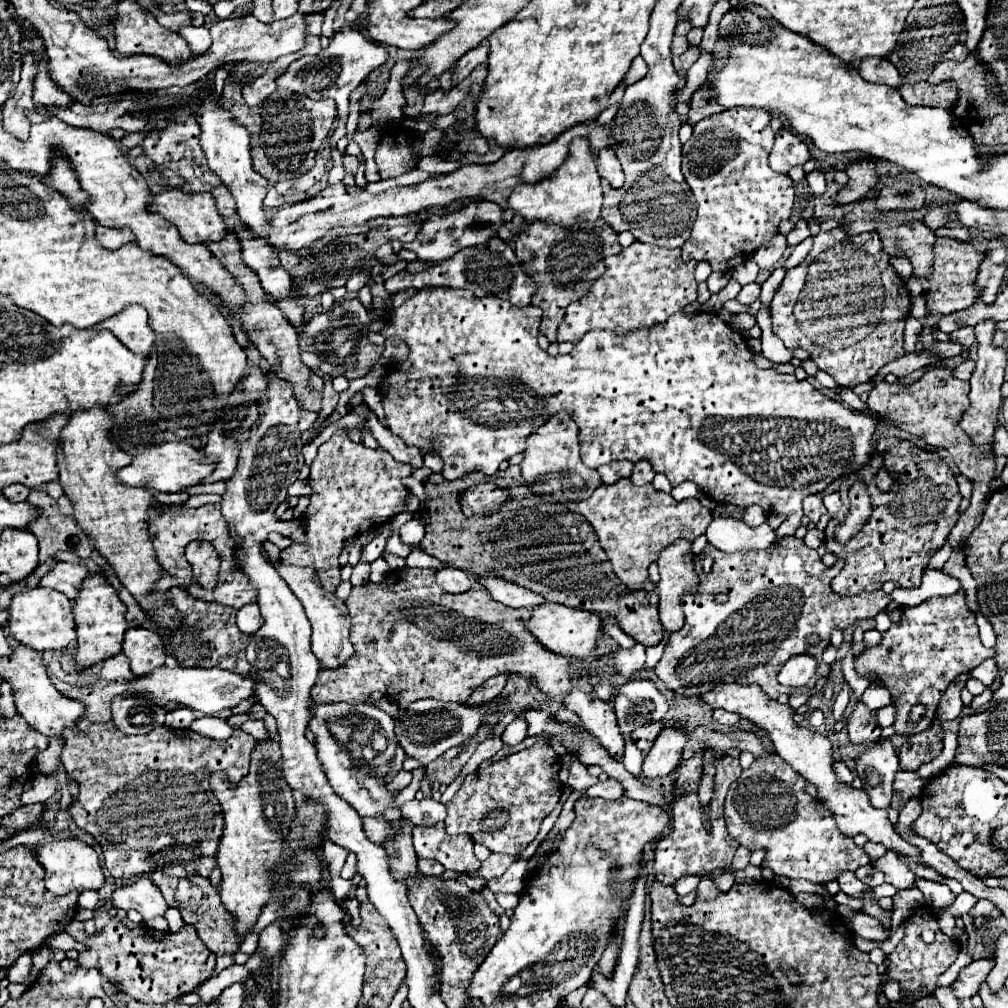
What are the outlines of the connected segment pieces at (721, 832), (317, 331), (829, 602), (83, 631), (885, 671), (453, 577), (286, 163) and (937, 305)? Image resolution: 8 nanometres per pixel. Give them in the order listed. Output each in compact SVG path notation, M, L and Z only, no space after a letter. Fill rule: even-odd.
M704 750L694 752L692 758L682 760L678 770L674 772L674 798L672 798L672 830L668 836L660 838L656 844L656 858L654 858L654 874L662 884L674 884L678 878L694 874L694 876L708 876L716 870L726 870L732 866L732 856L736 848L740 846L732 836L728 836L724 826L724 798L728 792L728 786L740 776L742 768L740 764L716 764L714 774L714 794L712 800L706 806L700 804L698 788L700 778L704 774L704 762L702 762ZM704 812L708 812L710 830L706 830L704 824Z
M360 300L342 302L332 310L314 316L304 326L304 334L300 336L302 362L318 376L324 374L330 374L332 378L346 376L348 380L366 376L372 364L382 356L382 346L376 346L368 340L368 332L370 332L368 326L370 326L370 318L366 308L360 304Z
M794 536L776 540L768 550L750 550L750 552L734 552L734 554L714 552L714 562L718 564L716 578L710 578L710 574L706 574L704 570L696 570L696 574L700 576L700 588L696 592L688 592L682 596L684 614L690 614L690 630L682 628L670 634L664 646L664 654L654 668L656 676L666 684L666 688L682 696L702 696L706 690L712 690L714 686L730 684L730 682L758 684L774 700L780 694L814 692L816 680L830 672L830 666L822 660L822 650L830 642L830 630L846 628L852 622L862 620L862 618L874 618L878 612L882 612L890 604L888 594L884 594L882 590L876 590L870 594L856 594L854 598L842 598L840 594L834 594L830 590L830 580L838 574L838 562L826 568L818 552L808 548L804 540L798 540ZM714 594L726 594L728 600L724 604L716 604ZM812 634L818 634L822 642L810 646L806 642L806 636L812 636ZM804 652L816 656L818 660L818 672L816 672L816 678L810 680L810 686L788 688L788 686L778 684L776 674L780 672L784 662L790 656L804 654Z
M92 574L84 578L78 598L74 600L72 612L76 618L76 630L78 630L78 654L76 654L78 668L92 666L100 660L116 656L122 650L124 632L128 628L128 622L124 618L126 606L122 604L122 600L118 598L118 592L110 586L110 582L102 574Z
M960 588L956 594L928 598L914 608L902 608L900 622L892 622L892 626L882 634L882 642L854 656L854 668L856 674L870 684L878 682L888 688L892 694L892 706L896 708L896 720L892 726L898 736L912 736L924 732L932 724L946 688L960 674L970 672L986 658L994 658L994 654L994 648L986 648L980 642L974 614L970 612L966 594ZM914 704L924 704L926 714L918 724L908 726L906 716Z
M456 568L438 570L436 572L436 582L438 582L438 586L442 586L442 590L446 590L450 594L466 592L472 586L470 574L466 574L464 570L456 570Z
M226 80L224 106L232 110L232 114L236 116L236 122L246 126L246 130L250 132L250 138L252 138L250 152L252 152L254 170L260 172L270 182L288 180L310 170L314 164L316 150L322 146L324 138L332 130L332 124L336 118L336 102L330 102L330 100L314 102L302 94L276 92L274 104L262 104L262 106L250 108L246 104L230 102L232 92L238 92L238 88L240 88L238 84L232 84Z
M948 236L936 238L932 252L934 252L934 264L932 264L932 274L928 276L930 288L924 294L926 306L930 308L930 312L926 316L924 330L920 334L920 342L922 342L924 350L928 350L936 344L936 338L932 334L936 332L936 322L940 320L940 316L968 308L976 302L976 276L978 276L982 258L984 258L984 252L978 252L972 244L960 242L960 240L954 240Z

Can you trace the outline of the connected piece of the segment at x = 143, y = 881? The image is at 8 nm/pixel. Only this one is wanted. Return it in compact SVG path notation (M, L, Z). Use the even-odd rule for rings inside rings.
M140 878L132 886L118 888L112 894L112 902L116 908L122 908L122 910L132 908L132 910L140 912L144 922L148 922L156 916L164 916L168 910L168 904L166 904L162 892L152 884L150 878Z

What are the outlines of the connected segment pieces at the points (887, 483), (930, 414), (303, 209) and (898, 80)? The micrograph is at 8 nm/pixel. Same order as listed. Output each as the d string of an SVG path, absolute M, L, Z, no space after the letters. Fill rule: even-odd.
M882 466L882 468L878 468L878 474L874 476L874 482L876 482L876 486L878 486L880 490L888 490L888 488L892 486L892 482L894 482L894 476L890 476L890 474L886 472L886 468Z
M936 356L932 364L924 366L924 374L920 376L920 380L912 382L910 386L902 386L900 380L888 384L886 380L880 382L876 388L872 388L870 396L868 396L868 408L876 414L886 414L898 428L916 434L920 438L924 438L930 446L942 446L946 448L956 466L960 468L960 474L970 478L974 482L974 492L970 498L970 508L966 512L960 514L956 526L952 528L948 542L952 548L960 548L966 538L970 536L970 532L978 526L982 512L986 508L986 502L990 498L990 486L988 482L994 478L994 460L990 456L992 446L986 448L976 448L970 438L956 426L956 422L960 420L960 416L964 414L964 410L968 408L968 392L970 392L970 384L964 380L958 380L954 376L954 372L950 368L946 368L942 364L944 358ZM990 456L990 458L986 458Z
M582 122L582 124L572 126L570 130L562 132L554 142L550 142L546 146L536 146L536 148L526 148L526 150L510 150L498 162L466 164L450 174L428 178L428 180L412 184L412 186L396 186L396 188L384 190L380 194L366 194L364 192L364 194L350 196L344 182L336 182L336 184L324 188L322 192L318 192L316 196L312 196L304 202L290 204L288 208L282 208L278 214L274 214L270 218L272 230L268 234L268 242L270 242L270 246L298 250L298 248L310 246L314 240L326 236L330 230L334 230L338 226L358 226L358 224L364 224L376 216L406 216L406 214L414 214L414 212L420 212L426 208L448 206L456 200L466 200L466 198L484 198L484 200L498 202L504 210L504 222L509 222L514 213L508 208L506 200L508 200L510 192L514 190L514 186L520 180L528 182L528 184L540 182L542 178L546 178L554 170L558 170L560 164L568 156L568 146L570 146L572 138L588 138L594 156L598 156L598 152L602 148L612 146L610 144L610 140L612 140L610 126L600 126L598 122L586 122L586 124Z
M864 58L858 72L864 80L874 82L874 84L886 84L886 86L892 86L896 90L902 86L902 76L890 60Z

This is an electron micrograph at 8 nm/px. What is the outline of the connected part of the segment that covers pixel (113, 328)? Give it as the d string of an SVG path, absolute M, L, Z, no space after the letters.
M128 306L126 312L116 314L116 318L102 320L96 328L110 330L130 352L148 354L156 342L156 334L150 330L148 314L142 306Z

